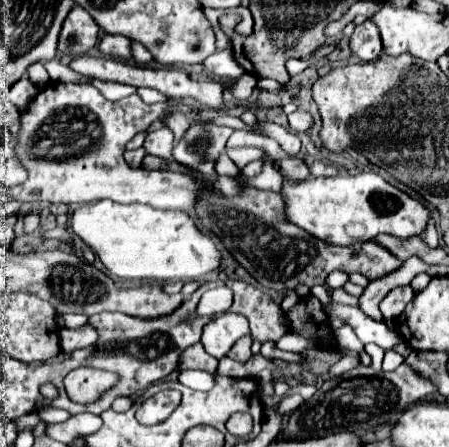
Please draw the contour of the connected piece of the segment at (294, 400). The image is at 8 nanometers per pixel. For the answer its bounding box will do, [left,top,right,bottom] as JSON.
[277,395,304,416]

